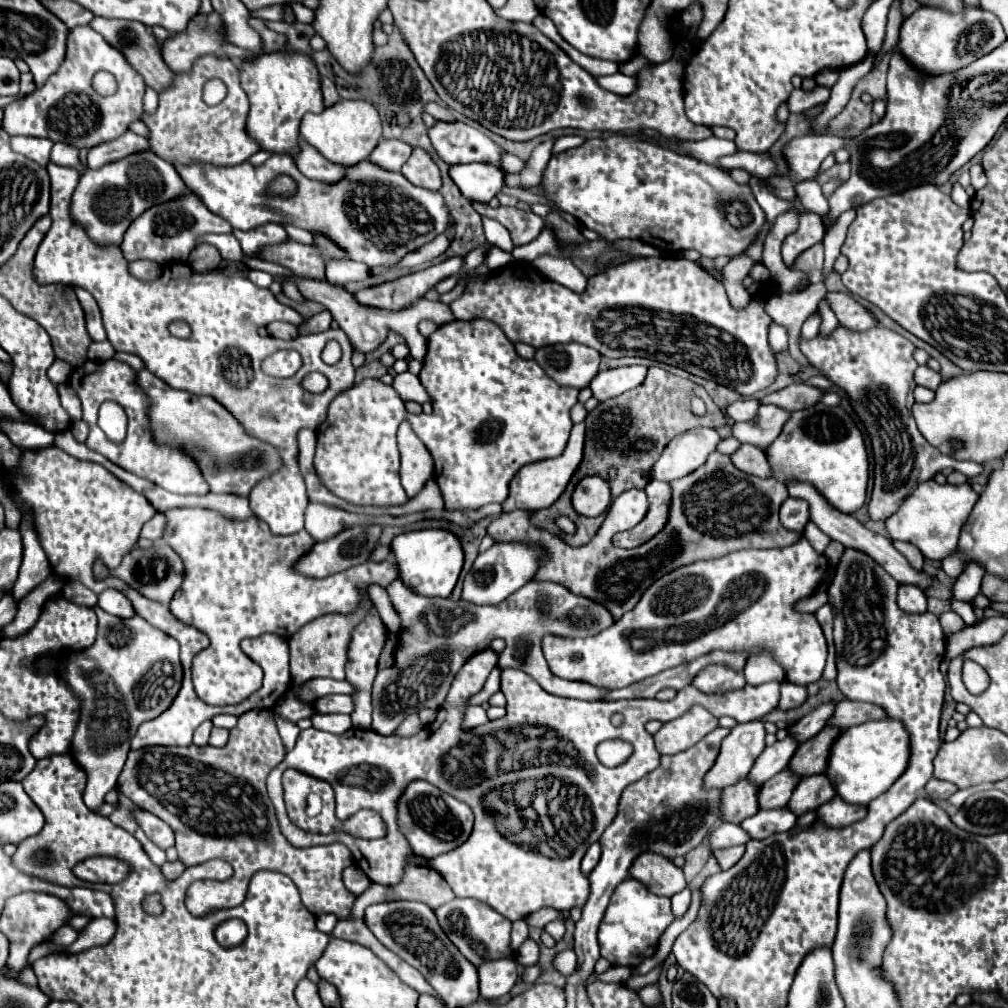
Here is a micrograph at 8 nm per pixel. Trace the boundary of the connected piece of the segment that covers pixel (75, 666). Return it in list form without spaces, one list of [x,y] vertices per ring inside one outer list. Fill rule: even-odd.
[[[133,615],[131,619],[119,619],[119,627],[117,629],[101,629],[101,633],[97,635],[95,643],[91,647],[87,647],[85,651],[75,651],[71,655],[55,655],[55,657],[39,657],[33,661],[33,665],[45,673],[55,673],[59,675],[73,691],[73,695],[77,697],[79,701],[79,707],[81,707],[81,713],[79,713],[79,721],[77,721],[77,727],[75,727],[75,733],[73,733],[73,739],[71,739],[71,755],[75,757],[75,761],[85,769],[87,773],[87,787],[85,787],[85,793],[83,793],[83,799],[85,799],[85,805],[89,809],[99,809],[103,803],[105,803],[105,795],[107,791],[111,791],[117,783],[117,775],[121,773],[121,767],[127,759],[127,751],[129,751],[129,741],[131,737],[135,735],[137,727],[143,723],[143,721],[149,721],[149,719],[155,719],[157,715],[161,715],[169,703],[173,701],[173,697],[163,697],[159,699],[157,703],[149,703],[145,705],[145,709],[141,709],[141,705],[137,705],[137,699],[135,699],[135,685],[139,683],[139,679],[157,663],[157,661],[165,661],[169,659],[171,665],[173,665],[173,675],[171,679],[175,679],[173,683],[173,689],[175,685],[179,685],[179,643],[165,635],[163,631],[159,631],[157,627],[149,625],[145,619],[141,619],[139,615]],[[71,657],[71,673],[67,673],[67,661]]]

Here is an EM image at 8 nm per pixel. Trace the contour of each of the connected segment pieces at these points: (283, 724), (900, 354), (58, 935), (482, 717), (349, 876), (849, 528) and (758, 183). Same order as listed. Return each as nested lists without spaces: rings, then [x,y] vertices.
[[[275,715],[275,721],[277,721],[277,729],[279,729],[279,735],[283,739],[283,745],[287,751],[291,751],[295,747],[295,741],[297,741],[297,735],[299,735],[299,727],[295,723],[289,723],[289,721],[283,721],[279,715]]]
[[[837,327],[831,335],[817,335],[805,339],[799,335],[799,349],[809,359],[809,363],[819,369],[831,383],[835,383],[847,397],[855,415],[865,425],[871,441],[875,469],[873,469],[873,491],[869,501],[871,519],[885,521],[893,515],[899,505],[917,489],[923,471],[923,481],[931,479],[941,469],[955,469],[967,477],[975,477],[983,471],[981,465],[971,461],[957,461],[939,453],[931,447],[919,433],[913,419],[913,373],[917,361],[913,359],[915,345],[903,335],[887,329],[873,327],[867,331],[849,331],[847,327]]]
[[[64,925],[51,936],[50,942],[66,947],[75,942],[78,934],[79,930],[76,930],[69,925]]]
[[[469,707],[465,713],[465,727],[477,727],[481,723],[487,723],[487,713],[483,707]]]
[[[351,865],[351,867],[347,867],[347,869],[343,871],[343,883],[345,883],[345,887],[347,887],[353,895],[359,895],[359,893],[363,893],[363,891],[367,889],[369,877],[367,877],[357,865]]]
[[[791,483],[787,489],[789,489],[789,495],[791,495],[791,497],[799,497],[799,499],[805,499],[805,501],[809,503],[809,507],[811,507],[811,521],[813,521],[823,533],[827,533],[833,541],[839,541],[839,543],[843,543],[843,545],[849,547],[849,549],[865,551],[865,555],[873,557],[873,561],[877,561],[877,563],[879,563],[893,579],[897,579],[899,583],[917,585],[917,587],[921,587],[921,589],[923,589],[923,587],[929,587],[931,577],[929,577],[927,573],[923,573],[923,571],[915,571],[915,569],[907,563],[907,559],[893,547],[891,539],[873,533],[873,531],[867,529],[863,523],[859,523],[855,517],[845,515],[845,513],[833,509],[833,507],[823,499],[823,495],[821,495],[815,487],[811,487],[809,483]]]
[[[752,176],[749,182],[753,195],[766,214],[766,219],[771,226],[776,217],[788,210],[802,211],[802,205],[798,197],[793,202],[781,200],[769,191],[764,182]]]

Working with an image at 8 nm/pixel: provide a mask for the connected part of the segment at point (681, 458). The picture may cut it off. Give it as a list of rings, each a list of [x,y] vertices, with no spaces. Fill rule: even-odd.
[[[695,427],[677,435],[673,441],[669,441],[653,465],[653,479],[669,483],[673,479],[689,475],[705,463],[709,453],[715,451],[719,439],[719,433],[711,427]]]

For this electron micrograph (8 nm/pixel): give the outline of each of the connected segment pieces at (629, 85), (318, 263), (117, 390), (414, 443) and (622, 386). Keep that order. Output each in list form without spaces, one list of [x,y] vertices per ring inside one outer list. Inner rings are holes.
[[[623,73],[601,77],[601,79],[597,79],[597,83],[601,87],[605,87],[607,91],[617,93],[617,95],[631,95],[637,89],[637,79],[633,79],[629,75],[623,75]]]
[[[313,233],[311,245],[287,239],[279,245],[263,247],[263,251],[259,253],[259,259],[279,263],[287,267],[289,271],[293,271],[295,275],[305,277],[305,279],[315,279],[315,281],[325,279],[325,259],[327,257],[347,261],[349,253],[341,251],[337,243],[331,243],[331,239],[321,233]]]
[[[114,358],[103,361],[103,363],[101,361],[85,361],[81,367],[77,367],[73,371],[69,385],[81,399],[83,421],[89,425],[89,437],[87,437],[89,449],[105,455],[109,461],[123,467],[125,471],[145,477],[151,483],[155,483],[171,493],[179,493],[179,495],[207,495],[209,493],[209,485],[201,477],[201,469],[197,467],[197,461],[191,455],[187,455],[179,447],[159,445],[155,441],[155,435],[151,433],[151,427],[149,427],[149,399],[137,387],[135,371],[128,364]],[[103,401],[119,403],[129,417],[129,429],[127,429],[127,437],[123,443],[109,441],[97,425],[97,409],[101,407]]]
[[[409,423],[399,427],[399,453],[401,453],[401,485],[409,497],[415,497],[429,479],[433,479],[433,459]]]
[[[637,365],[607,369],[607,371],[599,371],[589,387],[597,401],[605,401],[637,387],[645,379],[645,373],[647,367],[637,367]]]

